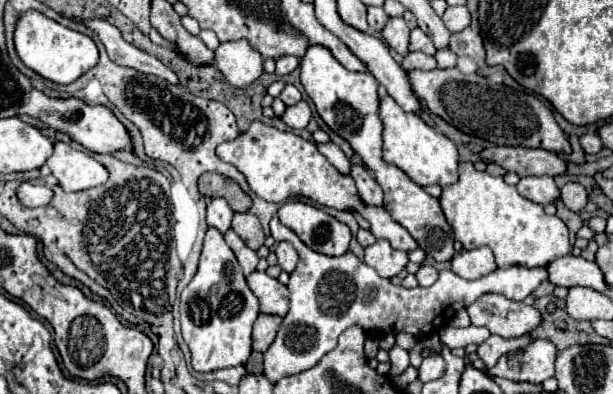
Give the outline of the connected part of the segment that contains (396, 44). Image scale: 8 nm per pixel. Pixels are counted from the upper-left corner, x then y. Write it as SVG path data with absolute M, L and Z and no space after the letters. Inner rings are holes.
M401 16L389 18L389 22L387 22L387 26L383 28L381 34L383 34L385 42L393 50L397 50L401 56L405 56L409 52L409 48L407 48L409 46L409 28L407 28L407 24Z

